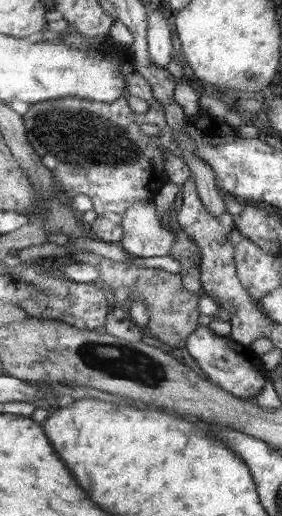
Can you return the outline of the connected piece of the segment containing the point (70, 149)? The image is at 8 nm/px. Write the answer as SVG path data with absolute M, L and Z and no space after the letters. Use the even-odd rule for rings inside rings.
M124 60L121 64L122 76L125 76L127 89L125 96L114 102L102 102L83 99L77 96L67 96L61 99L42 101L30 106L24 114L26 134L30 144L42 157L44 165L53 171L56 186L60 187L72 199L86 195L94 202L97 217L92 223L92 235L99 241L119 244L123 238L123 220L128 209L134 204L154 199L160 190L170 182L166 174L165 152L173 152L175 156L185 156L185 150L175 139L175 130L167 123L165 106L156 98L150 81L137 70L134 61ZM129 96L138 96L150 104L145 113L136 114L126 101ZM152 123L161 131L160 135L150 137L140 130L140 124Z

